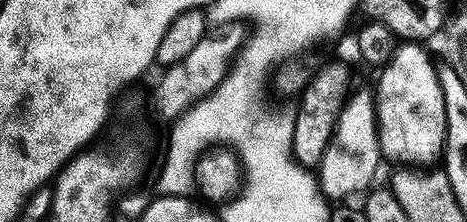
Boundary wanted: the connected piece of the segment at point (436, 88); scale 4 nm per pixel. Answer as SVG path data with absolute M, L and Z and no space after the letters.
M404 43L396 50L388 65L379 70L380 82L374 88L376 102L376 134L380 137L380 151L400 167L432 167L441 160L448 140L446 103L442 99L442 87L436 74L437 66L432 65L425 46L420 43Z

